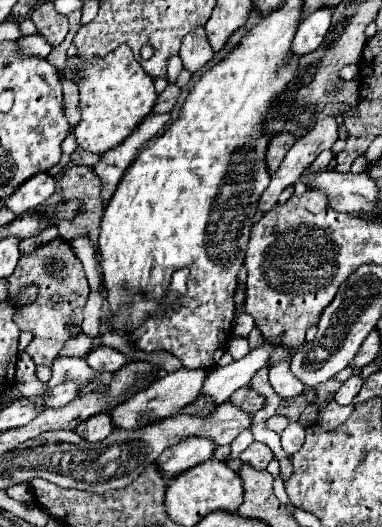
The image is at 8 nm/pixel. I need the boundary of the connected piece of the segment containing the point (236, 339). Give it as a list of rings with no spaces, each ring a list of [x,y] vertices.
[[[233,334],[231,340],[229,340],[229,346],[227,346],[227,352],[229,352],[235,360],[243,358],[243,356],[249,352],[249,342],[247,342],[247,338]]]

